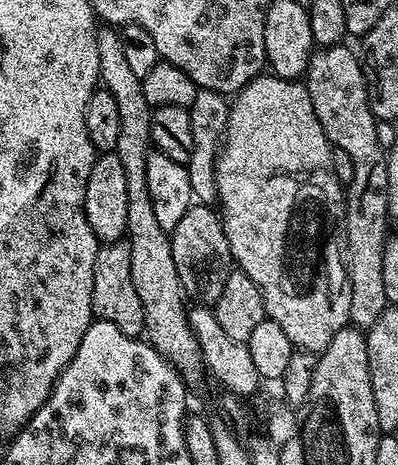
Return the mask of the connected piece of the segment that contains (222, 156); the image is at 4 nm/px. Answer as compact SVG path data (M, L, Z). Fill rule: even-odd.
M262 73L255 76L245 88L238 91L232 100L229 108L229 124L225 130L221 150L217 157L219 207L223 212L225 236L233 254L234 264L243 273L247 273L247 277L251 277L251 281L255 281L255 285L259 285L259 293L263 293L266 316L273 319L275 325L280 325L283 328L283 333L287 333L287 337L291 337L294 348L314 353L325 351L327 345L331 345L331 337L335 337L335 333L342 331L349 323L349 310L351 309L349 269L346 256L343 254L343 248L347 243L344 229L347 195L333 168L334 150L335 148L330 143L327 133L324 132L319 117L316 116L315 105L312 104L306 84L296 79L281 79L272 73Z

